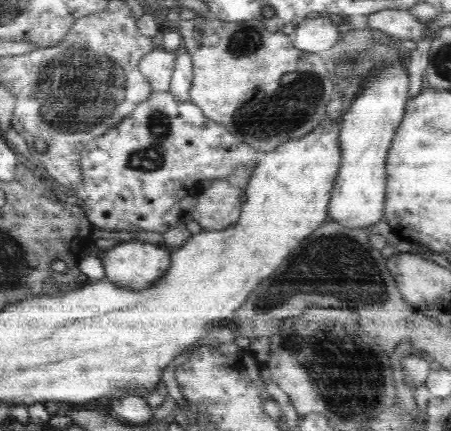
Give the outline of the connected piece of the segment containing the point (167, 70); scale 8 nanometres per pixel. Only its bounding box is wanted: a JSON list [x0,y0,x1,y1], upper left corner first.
[138,49,176,91]

